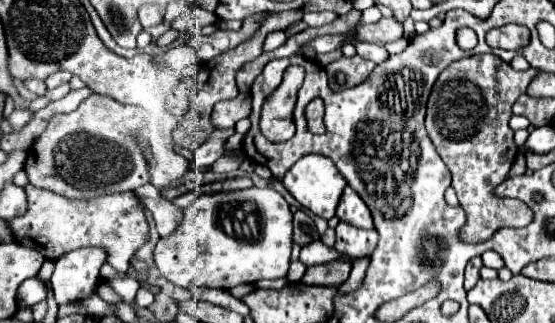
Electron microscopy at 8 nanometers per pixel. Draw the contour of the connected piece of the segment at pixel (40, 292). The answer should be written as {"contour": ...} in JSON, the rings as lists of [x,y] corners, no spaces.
{"contour":[[[38,277],[28,279],[18,287],[18,303],[22,307],[32,307],[44,299],[46,299],[46,283]]]}

